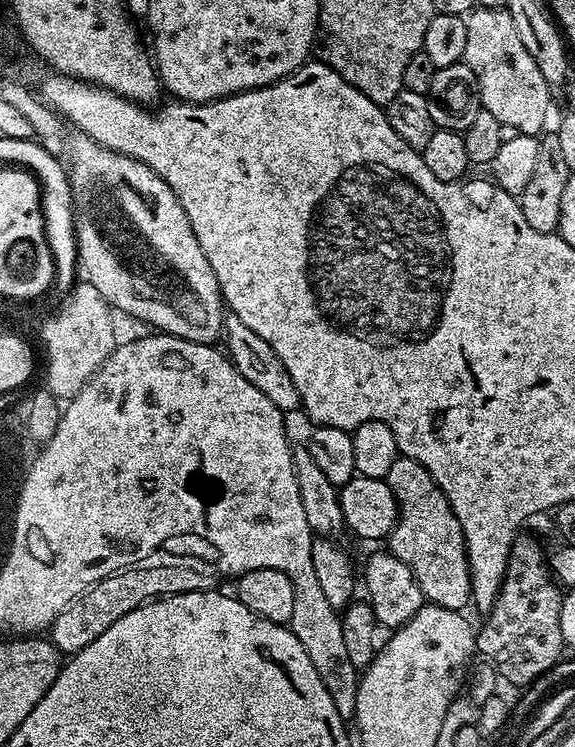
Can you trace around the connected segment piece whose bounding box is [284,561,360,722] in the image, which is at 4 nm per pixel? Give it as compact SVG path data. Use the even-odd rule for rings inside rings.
M313 561L306 568L288 568L284 573L294 586L294 614L290 625L292 633L302 642L314 670L318 670L318 678L322 678L322 686L326 686L326 694L334 698L338 714L346 722L351 721L356 715L360 672L354 662L350 662L346 651L342 638L341 613L334 606L330 606L326 599L318 578L314 575Z

